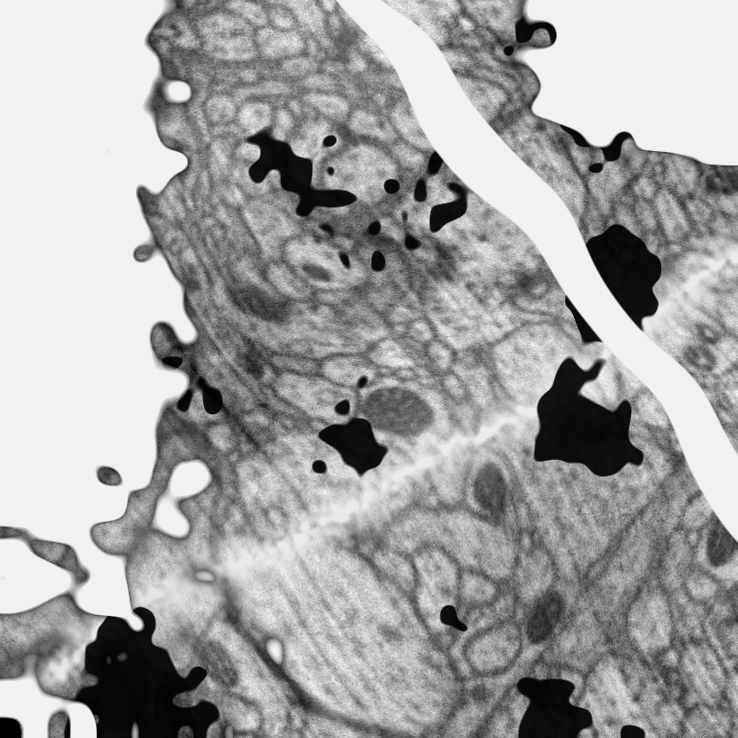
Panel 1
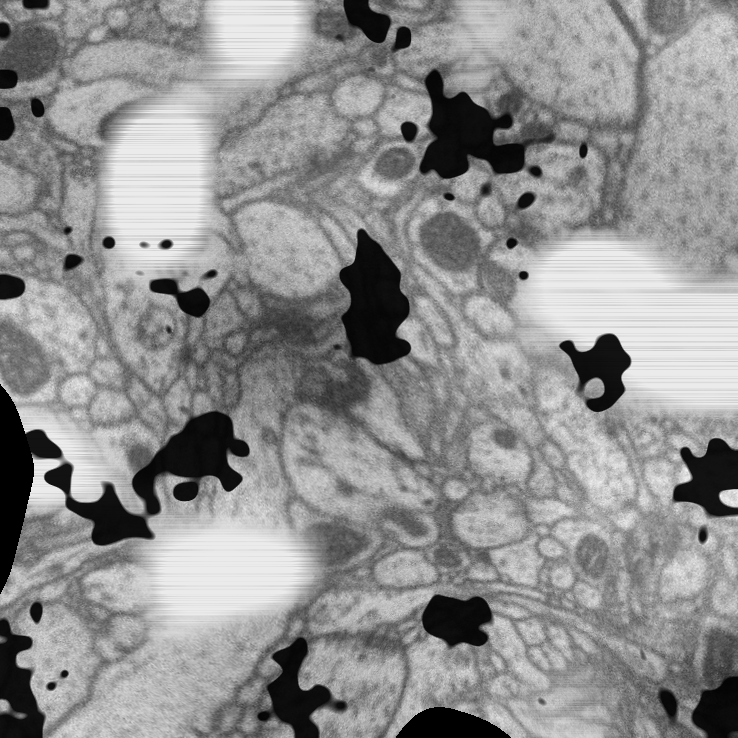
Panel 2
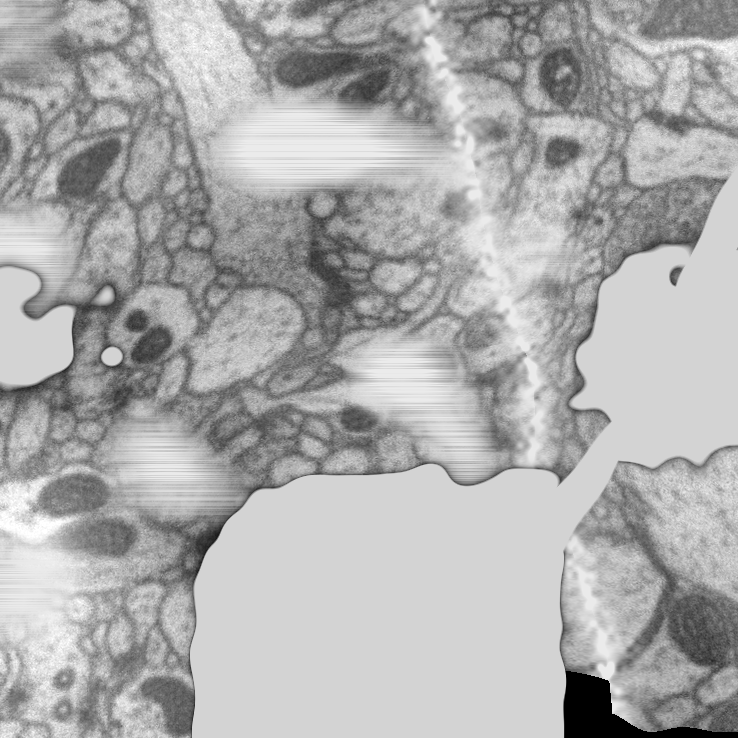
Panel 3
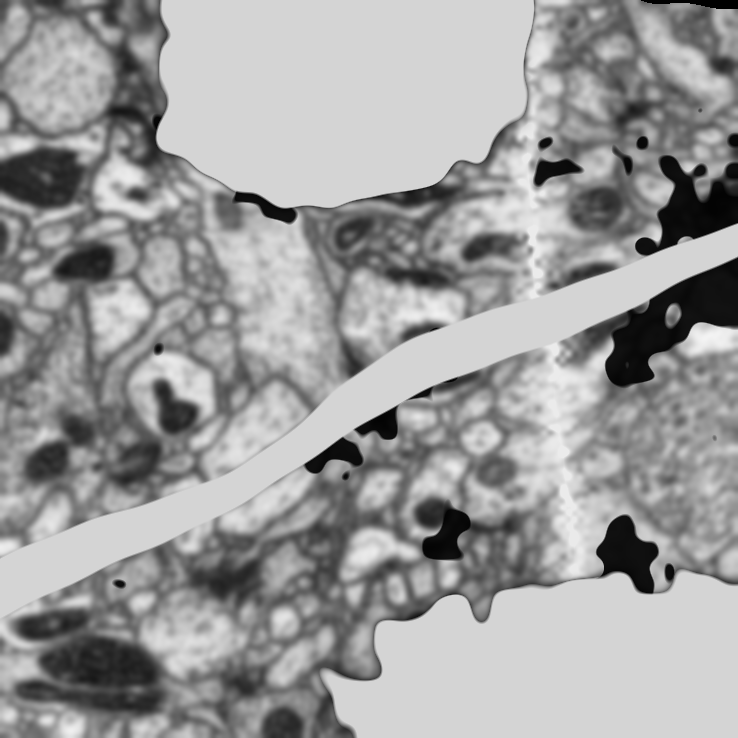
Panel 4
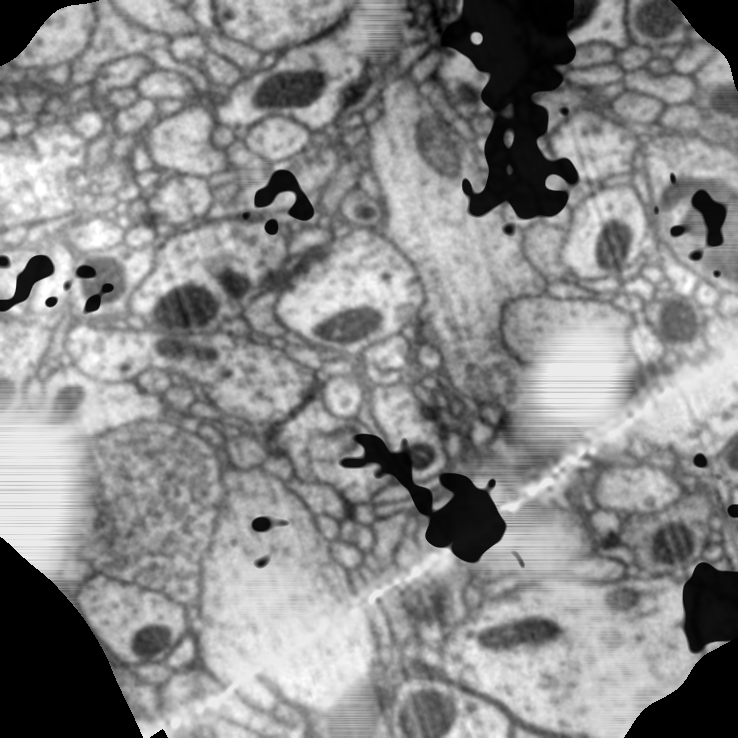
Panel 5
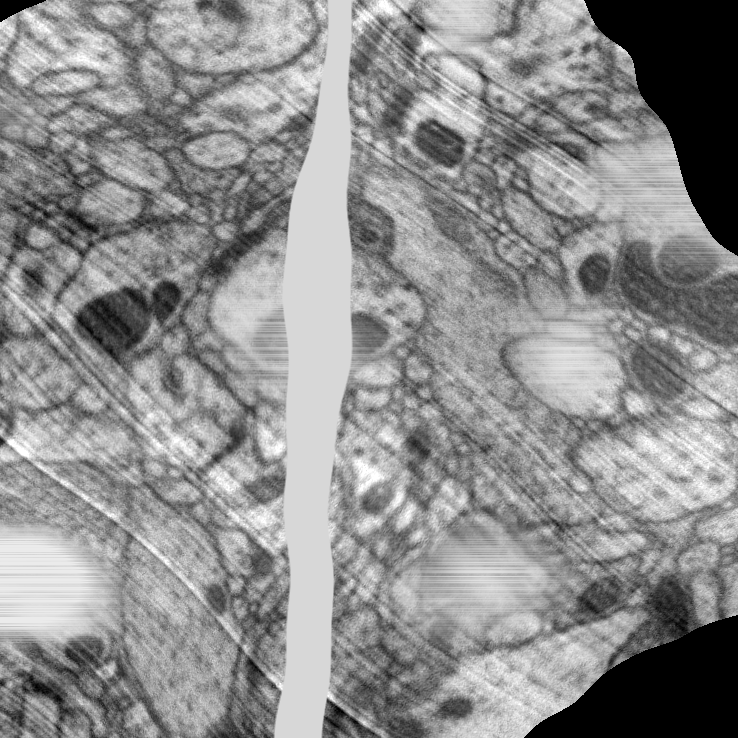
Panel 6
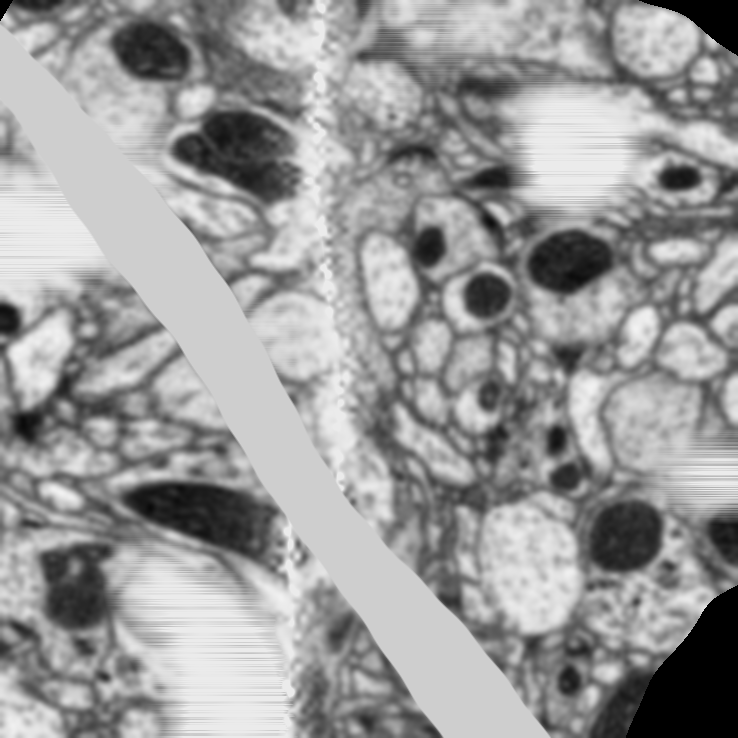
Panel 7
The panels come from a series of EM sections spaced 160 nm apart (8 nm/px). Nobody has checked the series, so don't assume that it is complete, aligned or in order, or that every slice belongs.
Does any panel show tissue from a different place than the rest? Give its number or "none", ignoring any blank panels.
7

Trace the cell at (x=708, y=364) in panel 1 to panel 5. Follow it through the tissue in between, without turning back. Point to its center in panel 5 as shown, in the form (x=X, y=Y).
(x=607, y=229)

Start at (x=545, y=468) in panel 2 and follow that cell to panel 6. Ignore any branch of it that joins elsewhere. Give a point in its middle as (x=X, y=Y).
(x=194, y=317)

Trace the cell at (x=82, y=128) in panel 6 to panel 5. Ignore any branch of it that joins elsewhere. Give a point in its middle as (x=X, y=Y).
(x=132, y=120)

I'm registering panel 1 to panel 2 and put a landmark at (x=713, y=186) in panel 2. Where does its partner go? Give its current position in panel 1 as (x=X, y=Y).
(x=144, y=515)

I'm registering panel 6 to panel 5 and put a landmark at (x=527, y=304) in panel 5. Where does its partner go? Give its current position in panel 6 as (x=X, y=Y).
(x=516, y=335)

